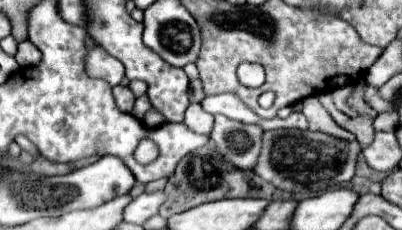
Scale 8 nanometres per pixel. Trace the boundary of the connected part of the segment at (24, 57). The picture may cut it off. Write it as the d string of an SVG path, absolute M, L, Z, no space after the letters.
M24 40L24 42L20 42L20 46L18 46L18 52L16 52L16 62L20 64L20 66L32 66L32 64L38 64L40 62L40 50L34 46L34 44L30 44L28 40Z

